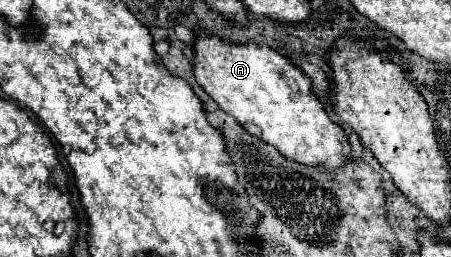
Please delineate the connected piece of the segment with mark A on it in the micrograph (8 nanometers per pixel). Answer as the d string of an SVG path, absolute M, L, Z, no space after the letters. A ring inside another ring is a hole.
M197 36L195 42L195 80L201 84L203 90L219 104L219 108L233 116L249 134L261 138L263 142L269 142L275 146L285 158L297 160L303 166L321 166L325 170L335 170L349 160L351 146L347 142L347 136L339 124L335 124L323 102L317 98L317 94L311 88L311 80L297 68L291 60L283 58L281 54L273 52L269 46L259 44L229 44L223 42L217 36Z

